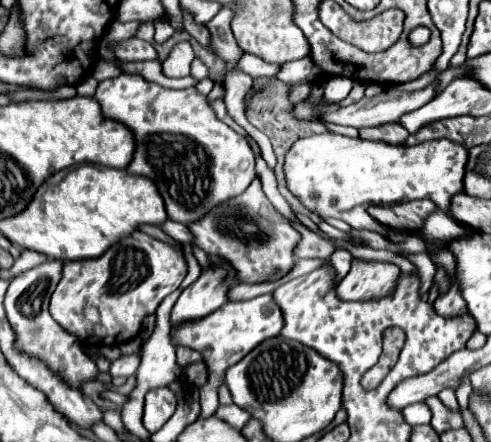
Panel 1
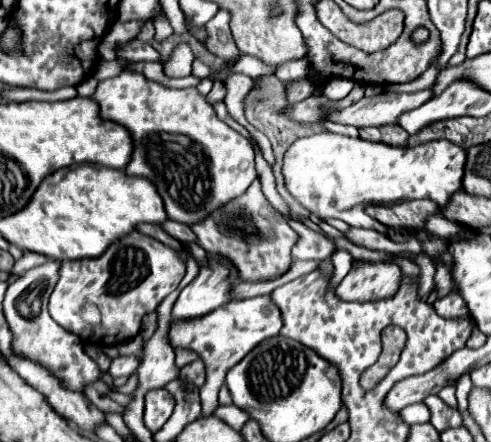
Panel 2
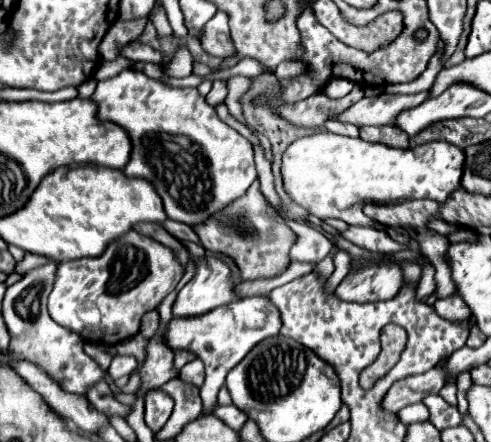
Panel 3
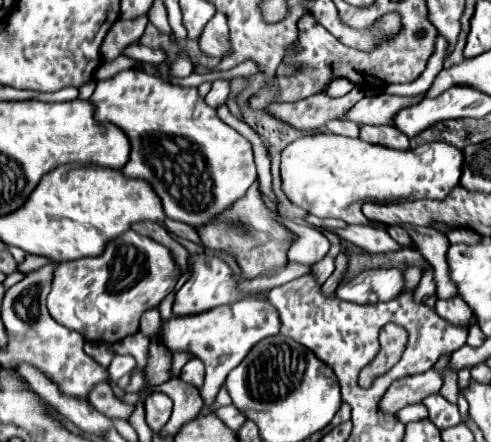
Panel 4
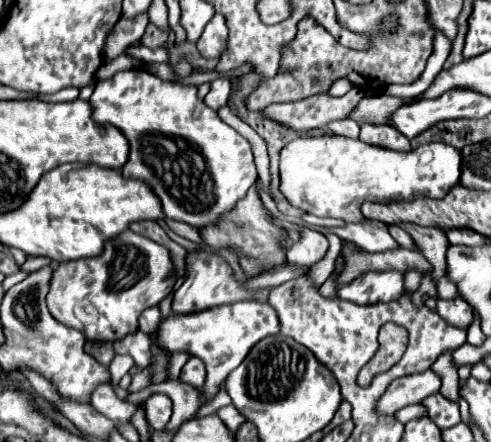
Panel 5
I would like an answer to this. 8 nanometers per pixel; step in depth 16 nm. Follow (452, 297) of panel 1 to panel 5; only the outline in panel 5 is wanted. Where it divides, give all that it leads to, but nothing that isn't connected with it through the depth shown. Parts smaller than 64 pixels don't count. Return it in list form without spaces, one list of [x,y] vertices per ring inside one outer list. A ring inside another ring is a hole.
[[[462,298],[456,300],[438,300],[438,314],[456,328],[468,328],[472,322],[472,308]]]

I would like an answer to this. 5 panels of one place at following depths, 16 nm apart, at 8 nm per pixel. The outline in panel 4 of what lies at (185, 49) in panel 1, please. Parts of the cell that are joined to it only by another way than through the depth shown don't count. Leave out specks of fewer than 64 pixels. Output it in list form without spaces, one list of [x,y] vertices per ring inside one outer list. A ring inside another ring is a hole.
[[[182,54],[174,64],[170,64],[170,68],[172,68],[172,74],[176,78],[184,78],[184,76],[190,76],[194,72],[194,68],[192,68],[192,64],[190,64],[186,54]]]

